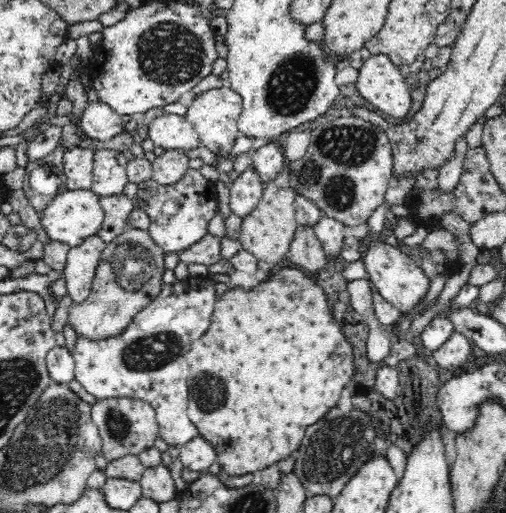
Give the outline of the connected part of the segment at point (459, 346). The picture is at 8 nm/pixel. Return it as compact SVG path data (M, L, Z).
M453 332L432 356L439 368L451 372L467 365L472 353L470 339L459 332Z

